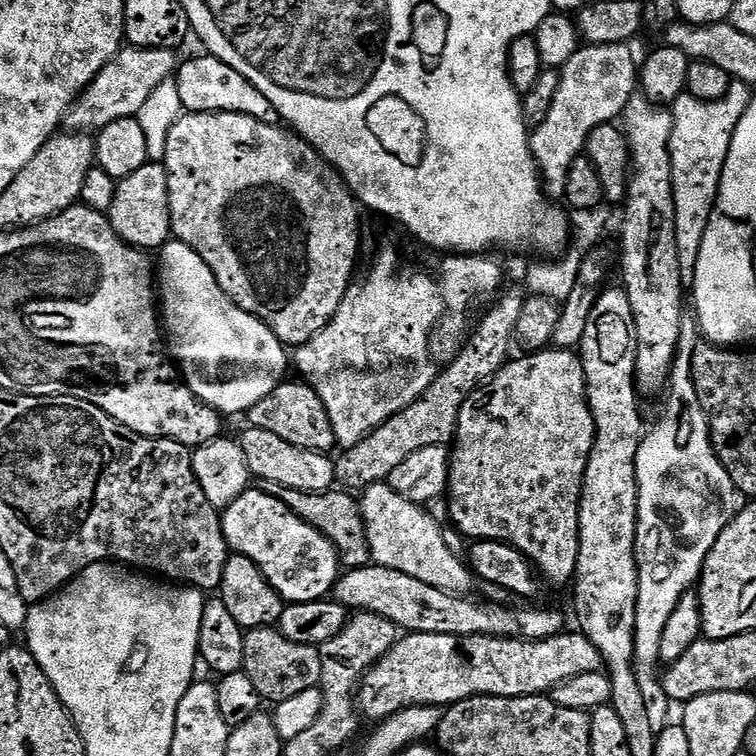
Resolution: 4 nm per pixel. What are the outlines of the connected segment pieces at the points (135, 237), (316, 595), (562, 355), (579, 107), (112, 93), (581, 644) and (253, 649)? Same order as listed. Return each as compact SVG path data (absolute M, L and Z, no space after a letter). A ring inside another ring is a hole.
M163 163L143 164L141 168L134 170L134 174L125 176L117 183L110 219L116 233L126 244L134 244L145 250L159 250L169 243L172 236L172 214L168 193L168 169Z
M249 487L223 509L224 536L235 555L250 558L262 570L272 589L288 604L325 599L342 575L336 548L314 526L294 514L278 498Z
M552 346L547 350L536 350L531 354L524 354L521 360L509 359L508 363L491 380L468 395L458 414L458 426L456 427L454 451L450 456L446 493L448 512L452 515L457 530L464 536L472 536L473 541L501 540L503 544L510 544L532 561L538 569L539 575L547 583L549 580L552 584L571 585L576 574L578 554L580 553L580 495L584 485L586 466L590 462L590 454L595 441L596 423L588 405L588 383L584 377L584 364L575 351Z
M597 44L581 47L565 62L560 72L560 85L556 91L548 116L535 125L531 133L532 156L547 191L563 193L568 186L568 170L575 160L581 159L587 149L590 134L598 126L619 121L624 115L626 106L638 92L638 60L632 57L631 47L628 44Z
M125 47L92 80L80 99L68 110L66 124L73 133L92 134L122 118L137 117L150 94L173 79L178 68L177 53L170 48Z
M565 630L558 636L551 636L545 640L507 640L504 636L447 636L446 634L426 634L425 632L410 632L401 635L397 639L396 645L385 654L380 661L374 665L364 676L358 685L358 708L365 716L368 715L376 722L384 722L398 714L403 708L413 708L414 706L426 706L427 704L435 704L437 706L451 706L468 700L471 696L539 696L541 694L551 693L553 689L569 680L576 679L580 675L590 674L591 672L599 672L602 668L600 652L594 646L594 642L587 640L579 631Z
M279 627L249 628L244 634L242 671L254 682L260 697L265 701L279 702L319 685L322 678L322 658L317 645L290 642L290 638L283 636Z

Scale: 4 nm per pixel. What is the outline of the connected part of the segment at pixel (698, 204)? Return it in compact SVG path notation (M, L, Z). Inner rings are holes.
M731 91L722 100L706 102L685 92L671 107L670 138L671 182L676 197L676 237L681 277L691 278L706 234L717 195L720 193L721 173L729 156L733 134L743 116L738 106L738 92Z

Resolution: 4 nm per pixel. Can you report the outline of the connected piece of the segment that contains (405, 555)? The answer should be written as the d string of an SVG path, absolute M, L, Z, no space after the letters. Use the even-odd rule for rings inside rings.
M387 482L363 489L359 502L375 563L390 570L402 570L402 574L410 574L410 578L418 578L418 582L426 582L426 586L434 586L455 596L471 593L474 581L471 567L452 553L451 546L444 541L435 518L428 510L399 496Z

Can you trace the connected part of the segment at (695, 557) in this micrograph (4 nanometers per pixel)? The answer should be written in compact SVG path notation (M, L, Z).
M685 330L685 331L681 332L681 334L680 334L680 347L679 347L677 354L676 354L676 363L673 364L673 366L672 366L672 374L671 374L671 377L670 377L670 379L666 385L666 395L668 394L668 405L665 406L664 413L662 413L661 416L658 417L657 420L653 422L653 424L651 421L650 427L647 429L647 431L645 431L644 440L640 444L640 449L638 450L638 458L636 459L636 481L638 481L640 484L640 497L638 498L638 524L639 524L639 529L638 529L638 539L636 541L636 565L638 566L638 614L636 615L636 659L637 659L637 661L643 662L643 663L645 660L645 662L648 664L652 664L654 662L657 663L657 661L660 660L660 647L662 646L662 634L663 634L663 631L666 630L666 624L668 621L670 621L670 616L673 614L675 607L678 606L679 600L684 595L691 593L693 591L694 585L700 579L700 573L704 571L704 563L706 562L706 558L710 554L710 550L714 546L714 542L718 542L718 534L722 534L722 530L726 527L726 525L728 525L730 517L733 515L733 513L735 513L737 511L737 508L738 508L738 503L736 504L736 500L735 500L735 498L737 499L737 497L735 495L733 495L734 485L733 485L732 481L727 479L727 478L721 479L722 480L722 482L720 484L721 496L719 496L719 494L716 493L715 486L712 485L711 478L708 477L707 464L715 465L717 463L717 459L716 459L716 451L714 451L712 448L712 435L708 433L708 415L704 413L704 411L702 410L702 406L698 402L698 394L694 390L694 382L692 381L692 350L693 350L693 347L697 343L697 340L698 340L697 333L695 331L693 331L693 332L694 333L692 333L691 330Z

